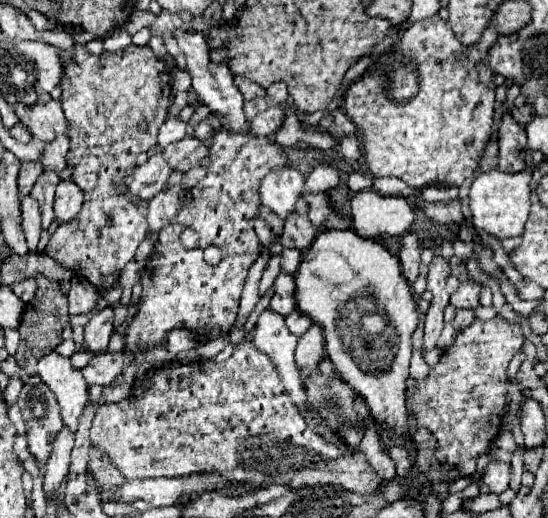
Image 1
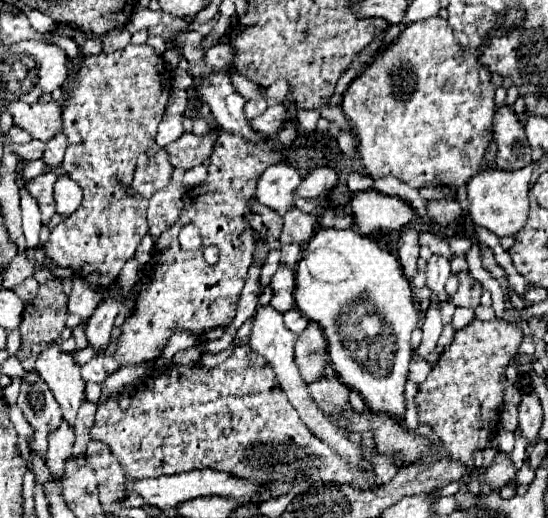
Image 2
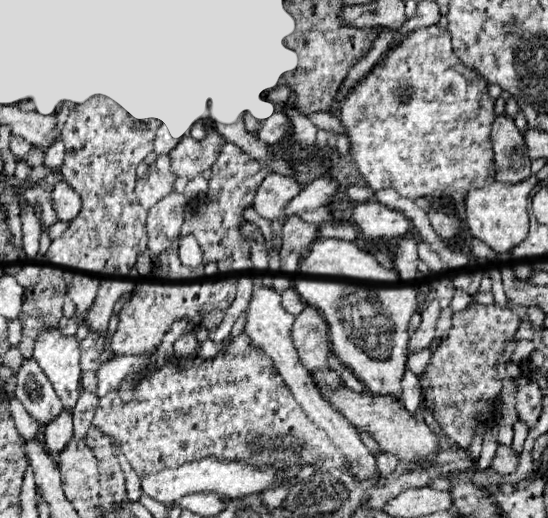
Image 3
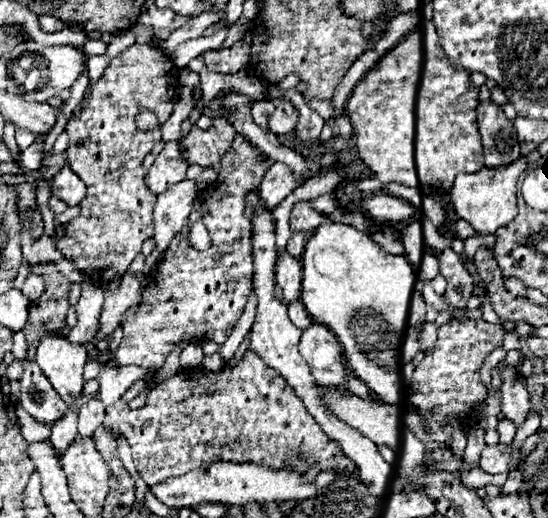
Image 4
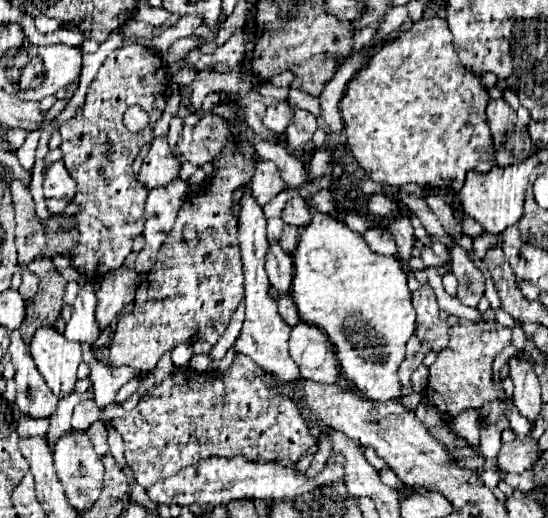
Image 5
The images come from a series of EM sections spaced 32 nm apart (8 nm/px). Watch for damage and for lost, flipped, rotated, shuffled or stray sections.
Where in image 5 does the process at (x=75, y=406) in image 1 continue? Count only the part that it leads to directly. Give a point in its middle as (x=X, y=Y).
(x=57, y=360)

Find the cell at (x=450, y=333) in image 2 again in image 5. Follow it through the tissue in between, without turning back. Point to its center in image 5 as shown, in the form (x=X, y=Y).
(x=435, y=333)

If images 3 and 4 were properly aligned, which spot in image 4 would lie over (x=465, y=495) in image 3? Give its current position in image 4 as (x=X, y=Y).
(x=449, y=498)

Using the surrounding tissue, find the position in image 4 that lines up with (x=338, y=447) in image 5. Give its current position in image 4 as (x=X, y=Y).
(x=353, y=448)

